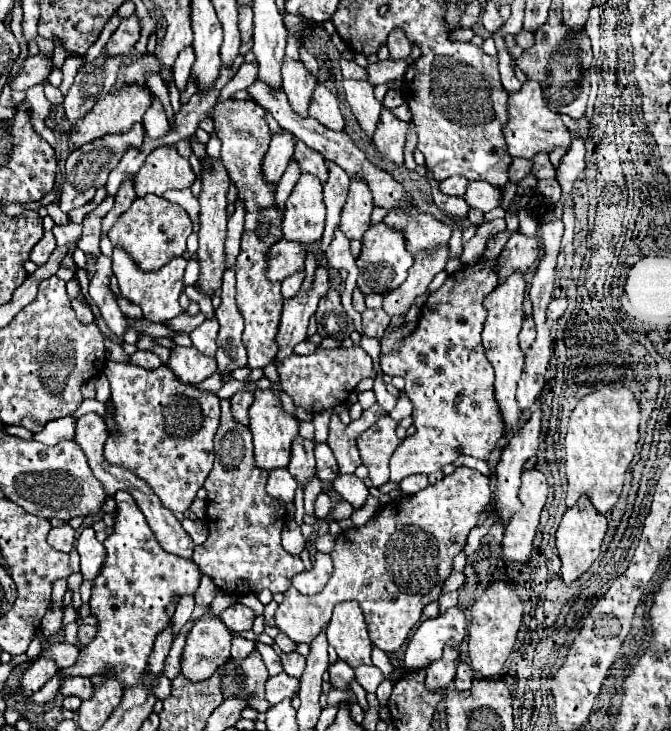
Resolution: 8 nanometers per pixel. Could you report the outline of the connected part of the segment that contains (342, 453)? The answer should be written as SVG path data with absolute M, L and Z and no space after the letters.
M374 404L372 408L364 410L358 420L352 420L348 426L342 424L336 414L332 414L330 432L328 432L326 442L328 442L328 446L332 448L332 452L336 456L340 474L352 474L362 464L358 448L356 448L356 438L364 430L368 430L382 414L384 414L384 410L378 404Z

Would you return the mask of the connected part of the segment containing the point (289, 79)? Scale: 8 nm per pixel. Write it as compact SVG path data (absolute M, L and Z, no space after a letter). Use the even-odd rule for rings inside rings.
M284 58L282 90L286 92L292 110L296 114L302 114L302 118L308 118L308 106L310 106L310 98L312 98L314 88L316 88L316 78L306 72L304 64Z

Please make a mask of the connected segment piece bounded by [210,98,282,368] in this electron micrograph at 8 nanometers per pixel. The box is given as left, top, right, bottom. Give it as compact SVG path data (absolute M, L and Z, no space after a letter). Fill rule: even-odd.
M224 100L210 112L216 124L216 136L222 142L222 164L228 170L232 182L238 186L238 196L246 204L246 224L242 234L242 250L236 258L236 306L244 316L246 328L242 342L248 352L248 368L268 366L278 348L274 336L278 332L278 322L282 314L282 294L280 284L266 280L266 252L282 238L282 214L274 206L274 188L262 178L262 158L268 150L270 130L264 120L264 108L250 100Z

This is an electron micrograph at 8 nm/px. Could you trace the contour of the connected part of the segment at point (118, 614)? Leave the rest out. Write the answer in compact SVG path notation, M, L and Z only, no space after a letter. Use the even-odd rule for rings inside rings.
M118 514L114 522L114 532L104 540L104 548L106 560L100 574L94 580L90 598L92 616L98 620L98 632L94 640L82 648L78 662L74 666L60 670L38 692L34 692L28 706L44 706L52 702L58 696L62 678L94 676L106 670L114 672L116 680L122 684L124 690L150 678L148 690L158 700L166 700L170 696L172 682L164 674L150 674L148 658L152 654L154 638L170 624L170 614L166 612L168 604L186 594L194 596L200 586L202 570L198 570L198 564L194 560L186 560L182 556L164 552L158 546L158 540L150 530L148 522L140 516Z

